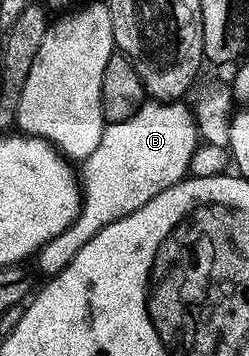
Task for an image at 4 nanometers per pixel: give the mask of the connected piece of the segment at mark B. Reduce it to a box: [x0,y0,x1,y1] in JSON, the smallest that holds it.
[50,81,232,270]

